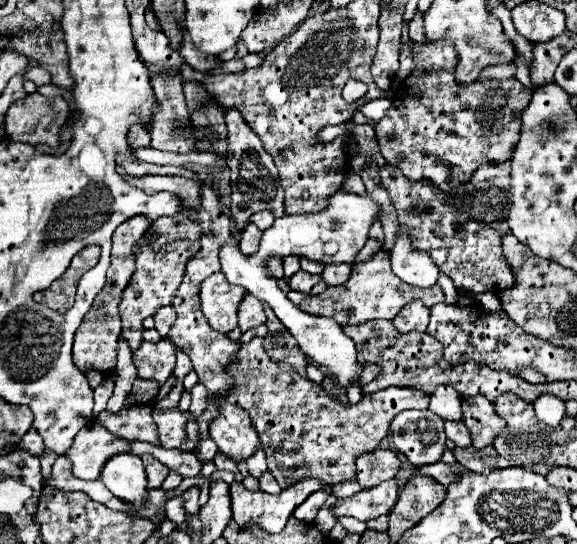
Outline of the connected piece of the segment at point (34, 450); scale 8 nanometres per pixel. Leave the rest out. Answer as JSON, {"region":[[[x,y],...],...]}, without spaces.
{"region":[[[31,428],[31,432],[27,432],[27,434],[21,438],[21,442],[17,444],[17,448],[27,450],[27,452],[29,452],[29,454],[33,454],[33,456],[41,456],[41,454],[43,454],[43,450],[45,450],[41,436],[39,436],[33,428]]]}

